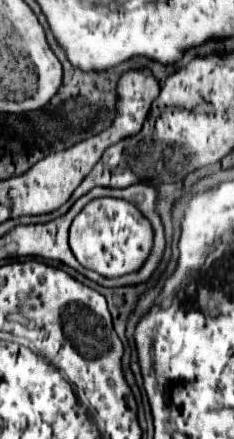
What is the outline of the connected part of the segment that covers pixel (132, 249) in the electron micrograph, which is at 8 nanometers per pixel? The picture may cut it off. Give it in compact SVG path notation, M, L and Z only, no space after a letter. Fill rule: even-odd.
M95 198L73 220L69 230L69 246L73 254L79 254L81 266L107 278L119 278L137 272L145 264L151 254L153 234L151 222L135 204L121 198ZM97 228L103 230L103 238Z

